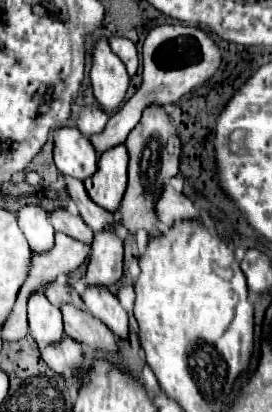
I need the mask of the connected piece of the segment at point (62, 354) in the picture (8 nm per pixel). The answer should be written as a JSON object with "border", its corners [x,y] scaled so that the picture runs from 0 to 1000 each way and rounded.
{"border":[[[228,816],[228,825],[206,835],[154,840],[147,864],[213,908],[228,908],[243,888],[257,888],[265,898],[287,898],[301,883],[301,845],[279,825],[265,825],[250,816]]]}

